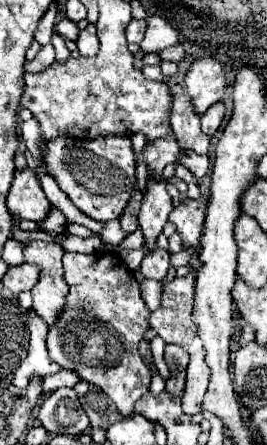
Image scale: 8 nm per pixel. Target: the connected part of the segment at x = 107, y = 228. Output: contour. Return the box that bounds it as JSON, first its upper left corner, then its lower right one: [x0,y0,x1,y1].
[98,220,126,248]

